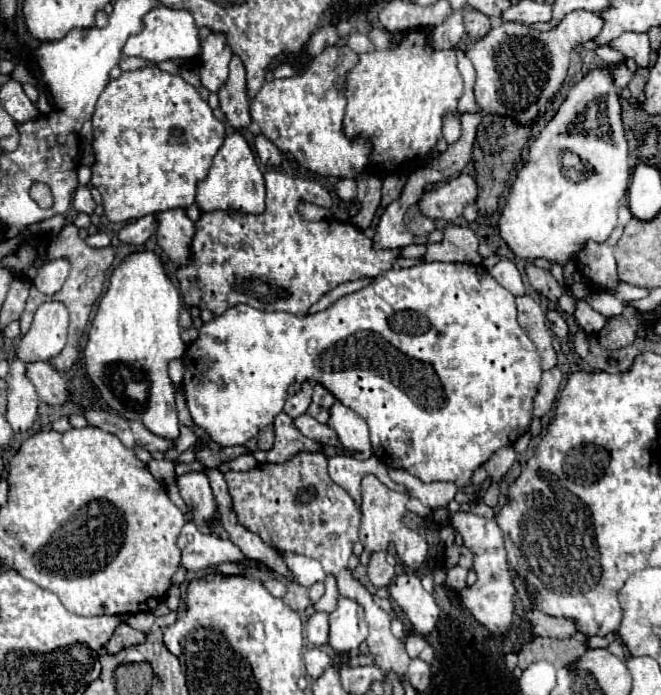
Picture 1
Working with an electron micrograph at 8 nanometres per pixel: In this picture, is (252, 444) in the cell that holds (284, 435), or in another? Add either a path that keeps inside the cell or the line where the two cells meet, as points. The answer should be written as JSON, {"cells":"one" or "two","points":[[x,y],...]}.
{"cells":"two","points":[[252,452],[260,450],[269,451],[269,449],[273,448],[275,440],[273,424]]}

